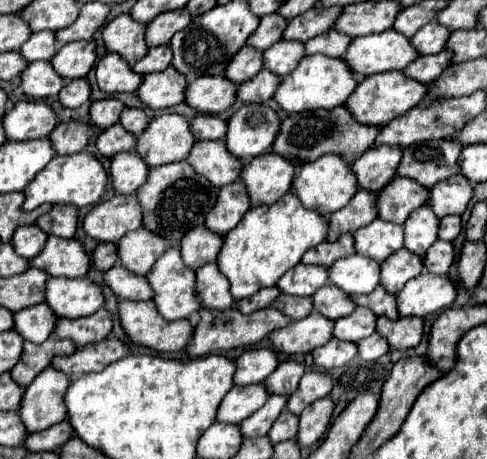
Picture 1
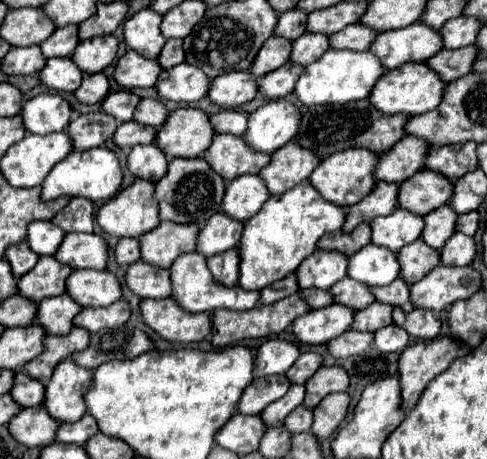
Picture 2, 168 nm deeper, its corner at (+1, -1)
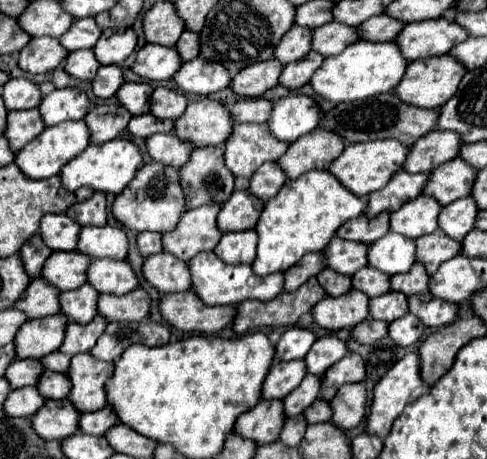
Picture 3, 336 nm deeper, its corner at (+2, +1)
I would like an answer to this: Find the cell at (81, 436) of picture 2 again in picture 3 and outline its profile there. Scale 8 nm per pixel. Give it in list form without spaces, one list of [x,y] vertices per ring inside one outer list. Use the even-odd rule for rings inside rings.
[[[105,406],[97,412],[89,412],[81,416],[81,430],[85,434],[93,434],[93,436],[101,436],[105,434],[113,424],[117,424],[119,418],[115,416],[115,412],[111,410],[111,406]]]

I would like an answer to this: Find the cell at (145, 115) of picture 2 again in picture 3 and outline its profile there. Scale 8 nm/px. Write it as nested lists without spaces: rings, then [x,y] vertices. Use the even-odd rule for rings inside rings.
[[[157,88],[151,98],[151,114],[159,120],[177,120],[189,104],[185,94],[169,88]]]

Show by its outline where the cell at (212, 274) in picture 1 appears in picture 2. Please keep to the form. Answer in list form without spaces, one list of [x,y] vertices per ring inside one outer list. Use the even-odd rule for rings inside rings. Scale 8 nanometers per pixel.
[[[238,248],[208,258],[208,270],[212,278],[222,286],[234,286],[238,282]]]

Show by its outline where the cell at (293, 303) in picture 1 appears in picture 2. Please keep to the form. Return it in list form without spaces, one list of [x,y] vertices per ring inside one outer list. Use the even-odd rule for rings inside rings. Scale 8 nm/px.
[[[300,290],[300,294],[302,294],[302,298],[308,302],[308,306],[312,310],[324,308],[324,306],[328,306],[332,302],[332,296],[330,296],[328,290]]]

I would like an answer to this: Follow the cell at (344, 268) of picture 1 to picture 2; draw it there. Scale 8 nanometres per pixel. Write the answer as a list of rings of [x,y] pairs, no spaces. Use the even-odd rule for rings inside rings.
[[[368,244],[366,248],[348,258],[346,274],[368,286],[386,286],[398,278],[400,270],[394,252]]]

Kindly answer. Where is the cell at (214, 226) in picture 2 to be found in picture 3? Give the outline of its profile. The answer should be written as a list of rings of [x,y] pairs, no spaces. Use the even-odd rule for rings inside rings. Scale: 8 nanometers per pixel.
[[[235,190],[231,198],[223,204],[217,224],[221,232],[239,232],[239,230],[251,230],[257,224],[257,218],[261,216],[261,210],[265,208],[265,202],[257,202],[249,190]]]

